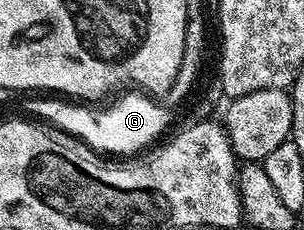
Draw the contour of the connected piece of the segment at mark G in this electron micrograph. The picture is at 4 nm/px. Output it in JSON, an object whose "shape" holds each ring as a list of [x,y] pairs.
{"shape":[[[128,90],[119,95],[120,100],[103,110],[92,112],[89,105],[54,96],[28,96],[22,106],[27,115],[42,119],[86,143],[97,153],[108,156],[132,156],[149,147],[168,126],[170,112],[156,104],[155,99],[137,90]]]}

